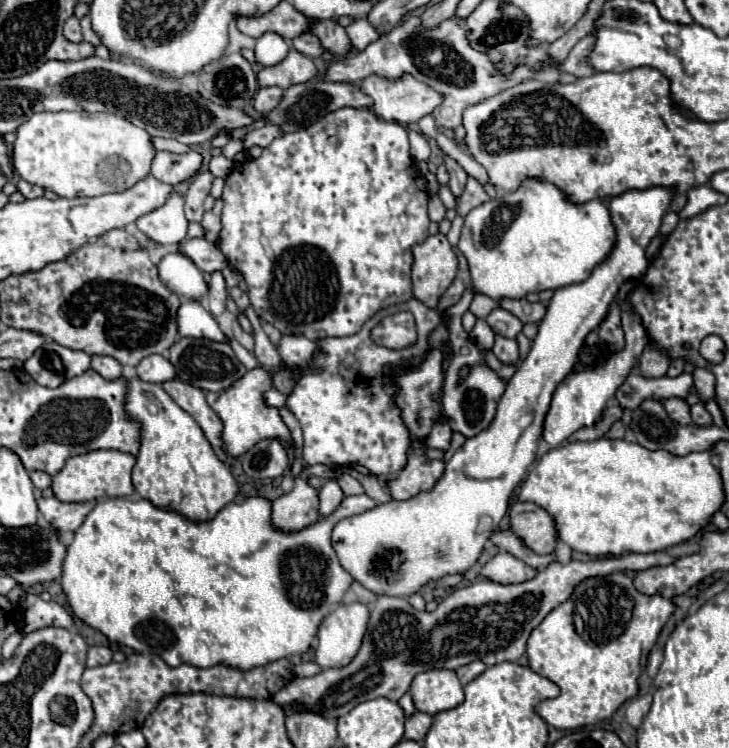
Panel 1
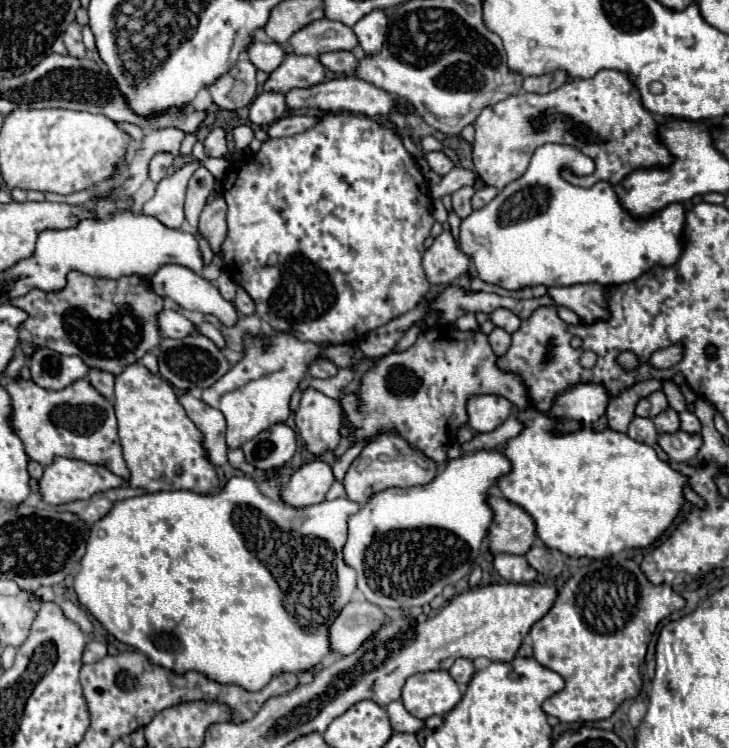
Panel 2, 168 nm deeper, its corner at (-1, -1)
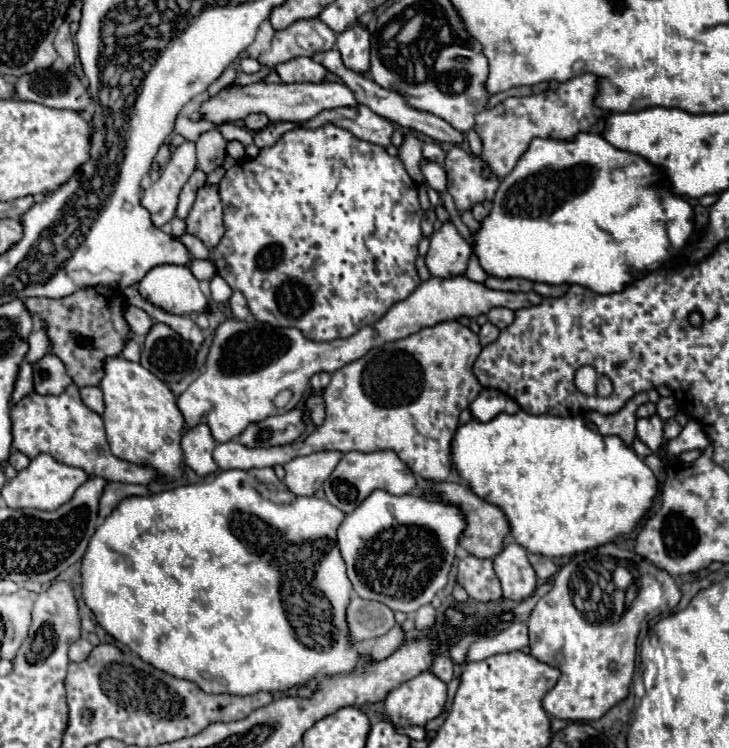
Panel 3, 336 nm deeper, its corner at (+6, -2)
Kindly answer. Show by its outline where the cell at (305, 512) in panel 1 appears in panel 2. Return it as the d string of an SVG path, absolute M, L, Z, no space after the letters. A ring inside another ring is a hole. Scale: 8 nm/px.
M312 461L302 465L292 475L290 483L282 487L280 495L290 507L310 507L324 501L332 483L334 475L330 465L324 461Z

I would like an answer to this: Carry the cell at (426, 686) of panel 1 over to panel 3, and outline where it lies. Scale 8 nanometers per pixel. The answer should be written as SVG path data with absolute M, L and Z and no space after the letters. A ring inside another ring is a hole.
M421 672L403 682L385 698L385 714L395 726L425 726L441 714L447 700L447 684L435 674Z

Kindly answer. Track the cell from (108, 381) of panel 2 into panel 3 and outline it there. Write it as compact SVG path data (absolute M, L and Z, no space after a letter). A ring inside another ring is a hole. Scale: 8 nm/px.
M85 386L85 388L81 388L81 400L93 412L103 414L103 394L101 394L101 390L97 386Z

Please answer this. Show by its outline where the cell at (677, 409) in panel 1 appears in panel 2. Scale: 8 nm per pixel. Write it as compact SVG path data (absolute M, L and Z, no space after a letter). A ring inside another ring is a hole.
M668 407L658 417L654 417L654 425L660 433L676 433L680 429L680 417L674 409Z

